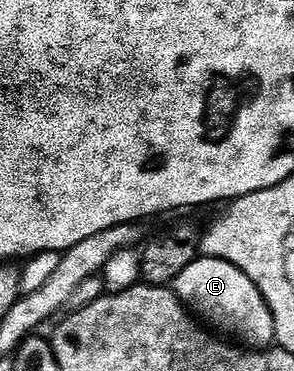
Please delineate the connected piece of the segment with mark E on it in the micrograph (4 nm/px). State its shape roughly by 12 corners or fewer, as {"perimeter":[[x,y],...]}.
{"perimeter":[[200,255],[173,292],[200,322],[244,346],[275,341],[257,283]]}

